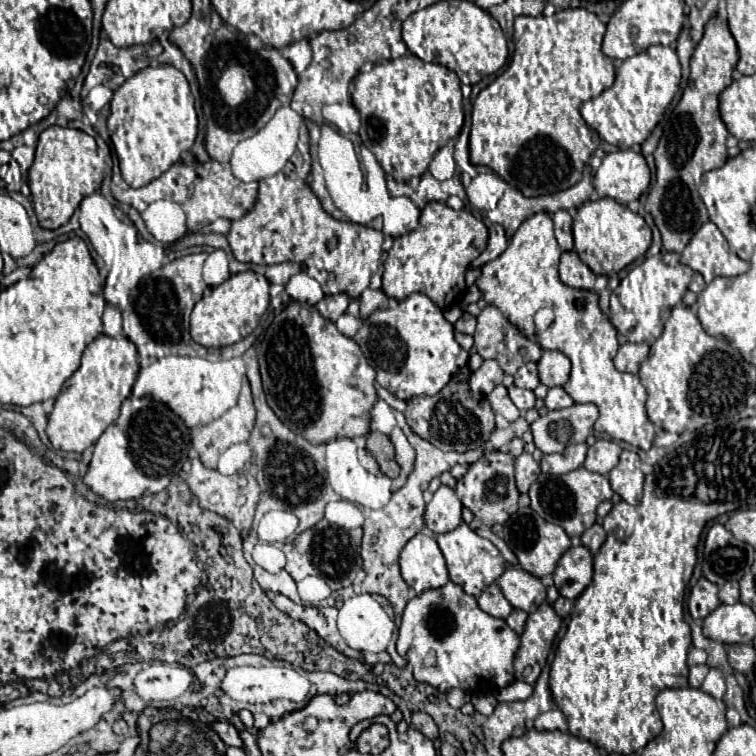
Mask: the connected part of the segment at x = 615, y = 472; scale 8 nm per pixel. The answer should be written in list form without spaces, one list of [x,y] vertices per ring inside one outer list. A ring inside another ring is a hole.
[[[623,450],[619,456],[619,464],[609,472],[609,482],[613,492],[617,492],[627,504],[637,504],[643,490],[639,456],[631,450]]]

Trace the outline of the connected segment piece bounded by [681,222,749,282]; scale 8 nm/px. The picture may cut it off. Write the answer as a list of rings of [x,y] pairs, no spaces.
[[[713,222],[703,224],[681,254],[681,262],[699,272],[705,282],[717,276],[739,276],[749,270],[749,262],[737,258]]]

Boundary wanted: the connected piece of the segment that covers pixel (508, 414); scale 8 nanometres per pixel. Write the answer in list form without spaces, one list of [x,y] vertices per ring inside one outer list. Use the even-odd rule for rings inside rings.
[[[497,386],[487,398],[489,398],[493,410],[499,412],[499,414],[503,414],[509,422],[513,422],[513,420],[519,418],[519,410],[517,410],[517,406],[509,400],[505,386]]]

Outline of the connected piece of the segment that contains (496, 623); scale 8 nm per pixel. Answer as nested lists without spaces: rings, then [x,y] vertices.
[[[447,582],[445,586],[441,586],[441,588],[437,588],[437,590],[421,592],[421,594],[417,594],[413,600],[409,600],[407,606],[405,606],[405,612],[403,612],[403,622],[401,622],[399,638],[397,638],[397,652],[399,652],[401,658],[405,658],[405,660],[413,666],[413,676],[415,676],[415,680],[417,680],[417,682],[431,684],[431,686],[435,686],[435,688],[441,690],[441,692],[445,692],[445,690],[449,690],[449,688],[461,688],[461,690],[465,690],[465,692],[469,692],[469,694],[475,694],[475,692],[495,692],[495,690],[499,690],[499,688],[509,686],[509,684],[513,682],[513,656],[515,656],[517,648],[519,648],[519,636],[505,624],[505,620],[493,618],[493,616],[485,614],[485,612],[477,606],[477,600],[475,600],[473,596],[465,594],[465,592],[461,590],[461,586],[457,586],[457,584],[453,584],[453,582]]]

